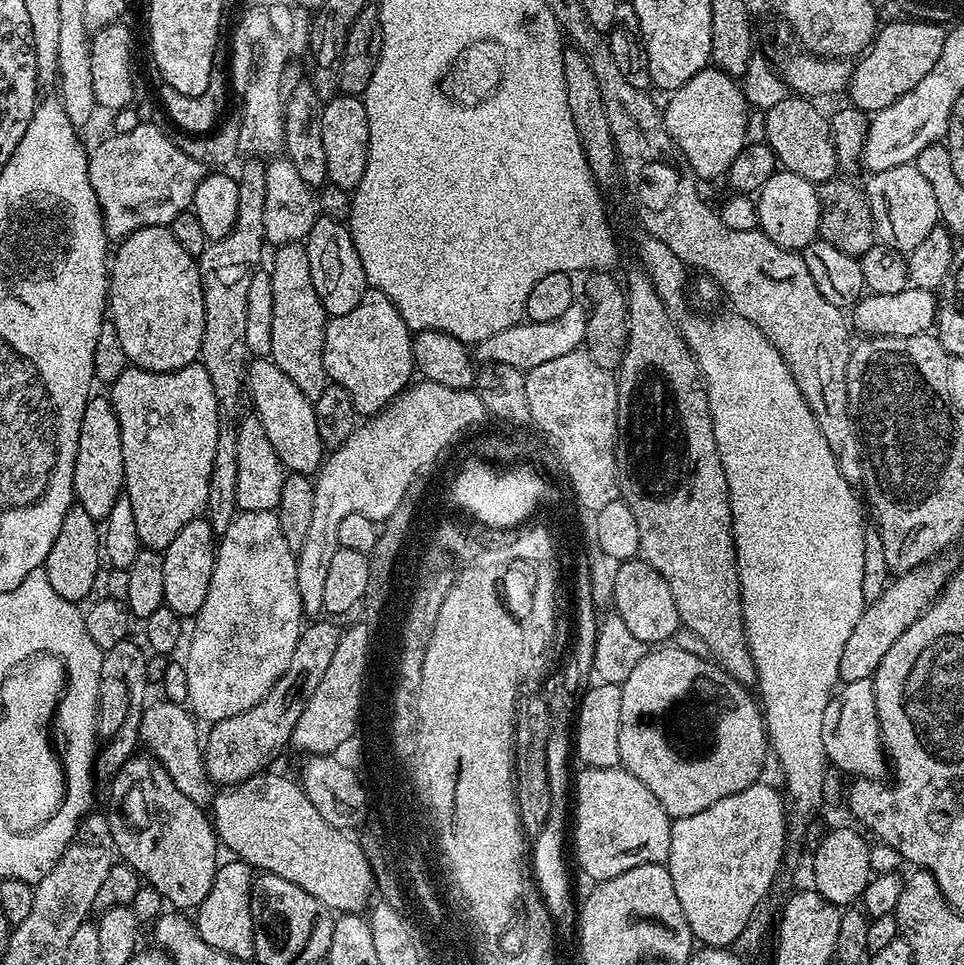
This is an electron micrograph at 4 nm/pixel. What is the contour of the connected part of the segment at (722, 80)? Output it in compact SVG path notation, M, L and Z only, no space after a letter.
M709 66L698 74L694 74L694 78L690 78L690 82L686 82L686 86L671 93L667 100L668 105L665 103L662 108L664 125L670 138L674 138L674 142L680 148L680 153L684 155L686 162L692 168L692 173L701 181L716 180L719 176L721 179L734 162L734 158L738 158L738 154L746 146L746 141L749 139L747 136L750 107L737 77L727 76L719 68Z

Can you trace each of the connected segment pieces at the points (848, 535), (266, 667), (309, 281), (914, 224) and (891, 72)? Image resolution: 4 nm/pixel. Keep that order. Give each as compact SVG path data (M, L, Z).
M727 315L716 316L713 320L708 316L688 316L685 320L679 321L680 332L684 336L684 341L690 346L700 367L700 374L704 377L708 390L708 405L714 422L714 442L718 442L718 454L726 470L728 497L732 507L732 537L736 547L740 597L744 607L744 629L748 635L750 654L754 658L756 667L756 684L758 689L760 688L759 699L762 701L764 726L768 729L770 752L774 760L776 756L777 762L780 763L780 772L784 775L782 788L787 799L791 803L792 800L796 803L798 811L816 814L819 813L816 811L819 810L820 802L822 803L824 798L823 783L830 773L828 755L822 746L822 714L826 714L826 706L838 688L840 680L838 658L842 658L846 638L850 638L850 630L854 630L858 618L864 613L866 607L862 596L863 534L866 521L860 513L860 500L852 493L855 492L853 485L848 484L846 478L842 478L838 470L838 462L834 454L830 454L830 446L826 446L826 438L822 430L818 430L818 422L814 422L814 414L802 398L791 370L778 354L778 350L774 350L774 346L765 338L762 330L758 330L758 326L746 322L746 318L741 316Z
M275 511L240 512L234 516L229 528L219 537L210 590L206 590L206 602L202 602L202 610L196 612L191 624L186 640L188 657L183 657L182 663L190 685L187 707L197 721L234 718L234 714L242 714L262 702L274 682L282 678L286 666L290 666L300 630L306 624L296 581L296 553L286 546Z
M303 243L281 244L275 249L276 257L272 260L270 271L272 273L272 289L274 290L274 342L272 343L272 359L306 394L306 398L315 401L322 394L324 387L328 385L328 371L324 365L324 326L326 313L322 302L318 298L318 290L314 290L314 278L310 278L310 258L307 247Z
M915 163L890 166L890 170L871 173L867 178L868 184L863 185L863 190L874 214L879 243L889 244L894 250L905 254L912 252L914 246L918 246L929 236L930 230L940 224L938 201L934 198L930 182L926 182Z
M903 19L887 21L879 27L867 52L856 62L849 75L846 89L849 103L866 113L874 113L890 106L914 88L934 68L942 54L947 29L941 23Z

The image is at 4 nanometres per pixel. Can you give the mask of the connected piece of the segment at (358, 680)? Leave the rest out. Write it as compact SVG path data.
M356 622L353 628L345 627L340 634L338 650L334 650L334 658L330 658L330 666L326 674L322 674L322 682L318 682L318 690L308 702L306 710L302 710L302 718L294 726L291 747L296 747L303 754L326 756L335 753L356 732L356 723L362 720L362 698L366 692L366 673L370 668L368 658L368 628L364 622Z

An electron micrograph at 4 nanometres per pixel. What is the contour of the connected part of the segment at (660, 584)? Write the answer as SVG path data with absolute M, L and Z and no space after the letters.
M643 558L626 560L621 563L617 578L614 579L613 605L615 615L622 618L626 630L634 634L634 638L642 638L649 646L660 646L671 641L680 629L680 611L674 606L674 594L670 594L670 586L666 586L666 578L647 564Z

